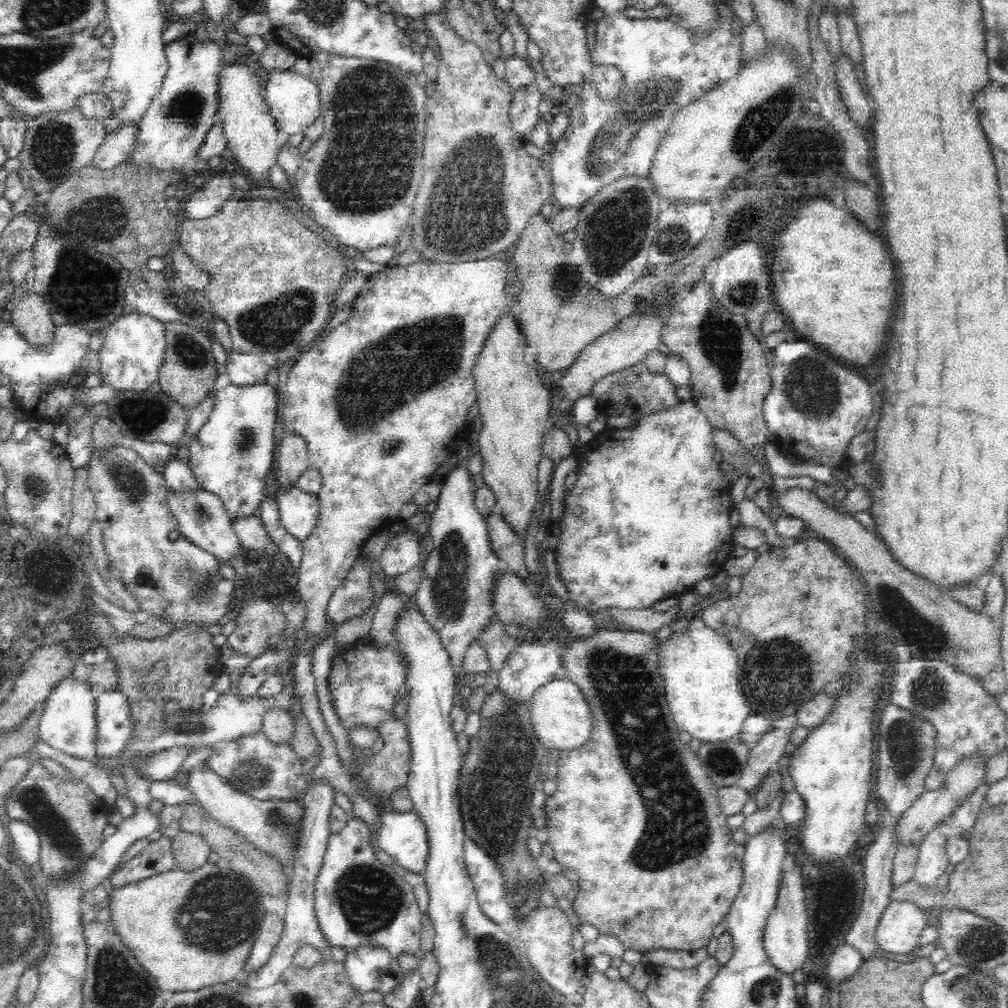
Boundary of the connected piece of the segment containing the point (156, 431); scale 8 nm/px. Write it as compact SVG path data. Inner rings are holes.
M116 392L114 398L106 402L108 406L108 420L116 430L116 436L124 440L142 440L142 442L164 442L164 444L178 444L186 432L188 424L188 410L182 408L178 402L168 398L164 392L152 394L148 392Z

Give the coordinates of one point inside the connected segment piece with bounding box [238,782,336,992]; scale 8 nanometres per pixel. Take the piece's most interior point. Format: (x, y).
(301, 926)

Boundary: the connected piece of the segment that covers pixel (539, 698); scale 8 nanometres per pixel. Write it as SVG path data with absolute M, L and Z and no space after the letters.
M558 676L536 690L530 702L530 716L540 744L546 746L548 750L560 750L560 752L576 750L590 740L594 730L592 708L588 708L588 700L584 698L584 692L564 676Z

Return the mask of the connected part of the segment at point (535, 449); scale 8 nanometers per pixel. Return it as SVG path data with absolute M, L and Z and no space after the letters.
M510 310L498 318L474 366L478 408L484 422L480 434L474 436L474 448L484 460L484 484L496 498L498 512L486 518L492 550L506 572L524 580L530 574L524 564L524 540L538 504L538 464L554 400L538 378L536 366L524 362L526 342L516 320Z

